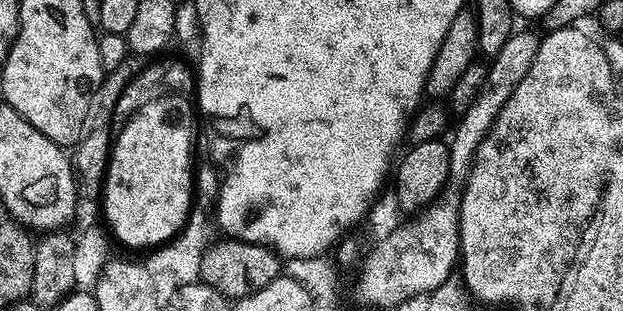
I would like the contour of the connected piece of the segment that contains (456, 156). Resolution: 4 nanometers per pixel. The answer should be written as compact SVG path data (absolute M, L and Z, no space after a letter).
M514 32L512 37L503 43L503 47L498 53L492 54L488 62L489 74L485 80L483 91L479 95L477 102L472 105L468 111L460 118L457 130L452 130L453 141L448 142L449 147L449 172L457 181L469 182L469 172L473 166L473 159L477 156L477 149L483 143L483 139L491 131L499 111L511 99L513 89L519 87L523 75L531 71L531 63L535 63L535 55L541 46L541 37L533 33Z

